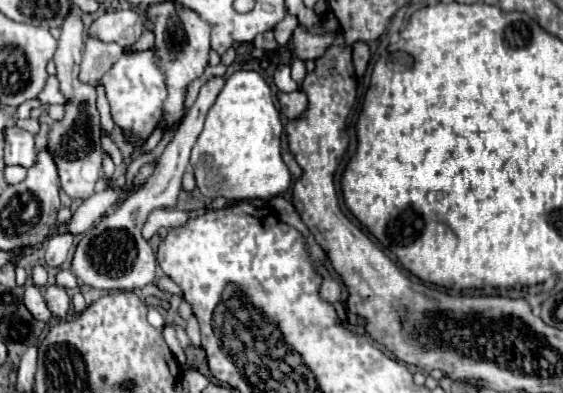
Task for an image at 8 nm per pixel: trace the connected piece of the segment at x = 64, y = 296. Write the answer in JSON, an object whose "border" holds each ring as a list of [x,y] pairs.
{"border":[[[48,285],[44,291],[44,301],[54,313],[54,317],[64,317],[70,311],[70,297],[66,289],[60,285]]]}

